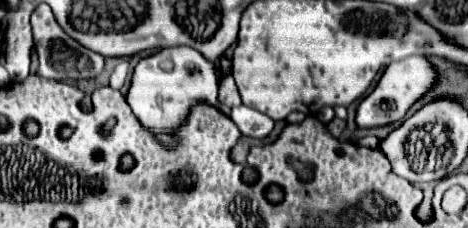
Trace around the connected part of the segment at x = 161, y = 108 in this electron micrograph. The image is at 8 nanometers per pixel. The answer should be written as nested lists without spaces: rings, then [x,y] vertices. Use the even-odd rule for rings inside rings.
[[[176,46],[176,48],[164,48],[136,64],[130,90],[126,94],[126,102],[130,104],[138,122],[148,132],[152,132],[154,138],[164,148],[176,148],[180,142],[176,132],[182,124],[186,124],[192,106],[210,104],[220,112],[224,112],[226,116],[230,116],[230,106],[222,106],[218,102],[218,88],[220,88],[220,78],[218,78],[216,64],[206,60],[194,48]],[[196,82],[198,82],[198,88],[196,88]]]

